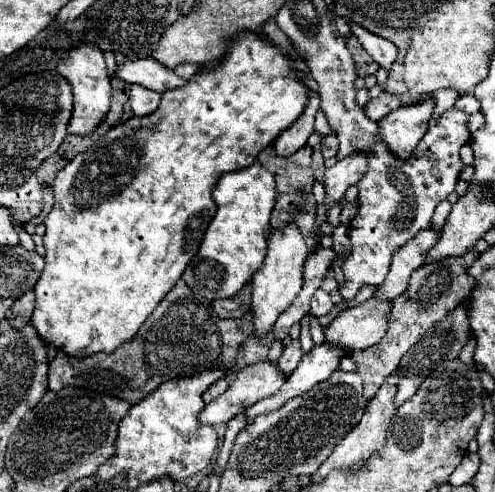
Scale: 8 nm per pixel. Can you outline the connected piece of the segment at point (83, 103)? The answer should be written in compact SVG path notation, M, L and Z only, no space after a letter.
M93 44L77 46L65 54L61 64L57 66L57 72L63 74L73 86L75 108L73 108L71 122L67 126L69 134L77 134L77 136L91 134L105 120L105 114L109 112L109 100L111 100L111 86L109 86L109 76L107 76L101 50L97 50Z

